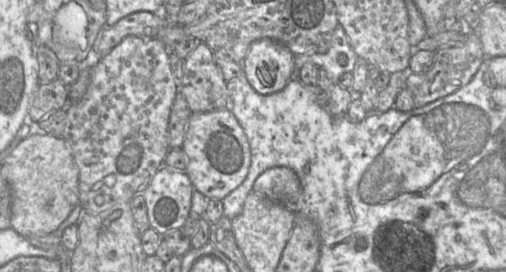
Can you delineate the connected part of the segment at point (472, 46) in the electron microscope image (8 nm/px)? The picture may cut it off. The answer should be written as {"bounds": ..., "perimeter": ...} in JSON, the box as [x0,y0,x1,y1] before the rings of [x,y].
{"bounds":[394,31,485,112],"perimeter":[[[476,31],[467,35],[466,41],[455,46],[440,47],[435,51],[431,67],[422,73],[405,73],[404,85],[396,97],[394,108],[406,112],[427,105],[449,95],[466,85],[477,72],[485,55]]]}

